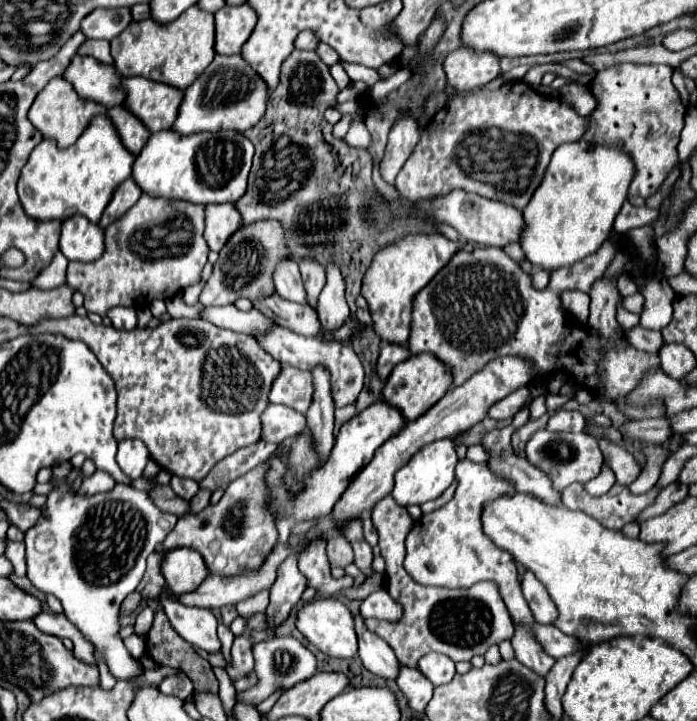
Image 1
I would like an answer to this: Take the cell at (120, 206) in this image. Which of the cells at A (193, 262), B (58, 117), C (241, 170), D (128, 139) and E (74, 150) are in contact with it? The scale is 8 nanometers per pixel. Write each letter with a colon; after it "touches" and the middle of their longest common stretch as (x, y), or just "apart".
A: touches (124, 212)
B: apart
C: touches (137, 183)
D: apart
E: touches (111, 197)

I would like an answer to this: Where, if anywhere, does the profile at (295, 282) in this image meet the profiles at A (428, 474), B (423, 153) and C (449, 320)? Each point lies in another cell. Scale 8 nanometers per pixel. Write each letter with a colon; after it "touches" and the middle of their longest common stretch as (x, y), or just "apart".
A: apart
B: apart
C: apart

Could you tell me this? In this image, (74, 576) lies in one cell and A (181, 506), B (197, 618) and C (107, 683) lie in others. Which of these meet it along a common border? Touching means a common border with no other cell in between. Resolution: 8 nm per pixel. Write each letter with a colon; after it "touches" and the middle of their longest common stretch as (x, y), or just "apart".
A: touches (159, 508)
B: apart
C: touches (107, 666)

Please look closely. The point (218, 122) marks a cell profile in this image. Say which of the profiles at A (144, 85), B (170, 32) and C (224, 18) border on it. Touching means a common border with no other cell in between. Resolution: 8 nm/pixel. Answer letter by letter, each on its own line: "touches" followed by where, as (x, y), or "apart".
A: touches (178, 108)
B: touches (201, 73)
C: touches (229, 53)

